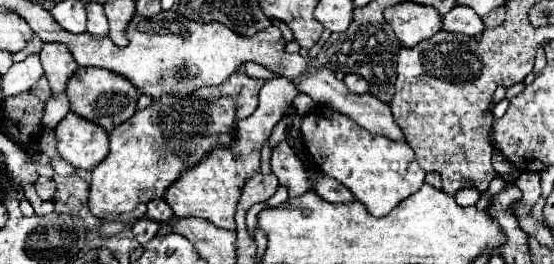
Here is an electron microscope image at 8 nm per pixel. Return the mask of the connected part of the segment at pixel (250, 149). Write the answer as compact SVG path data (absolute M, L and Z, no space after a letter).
M273 78L267 80L259 92L259 106L257 110L241 120L237 124L237 130L233 134L233 140L229 144L217 144L211 152L205 154L205 158L187 168L183 176L175 180L165 190L165 200L173 208L175 216L197 216L213 222L219 228L225 230L235 230L235 208L239 202L241 188L245 180L255 176L259 172L259 156L261 156L261 146L269 138L273 126L285 116L287 108L293 104L295 96L299 94L299 88L289 80L289 78Z

